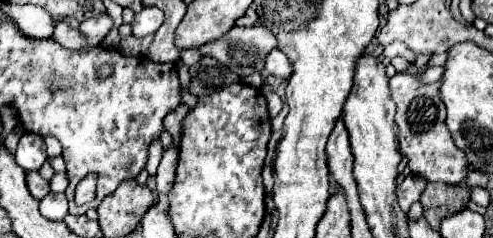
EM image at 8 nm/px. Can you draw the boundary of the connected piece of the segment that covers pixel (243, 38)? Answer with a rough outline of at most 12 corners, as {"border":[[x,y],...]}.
{"border":[[233,27],[197,51],[241,79],[263,71],[277,39],[265,27]]}

